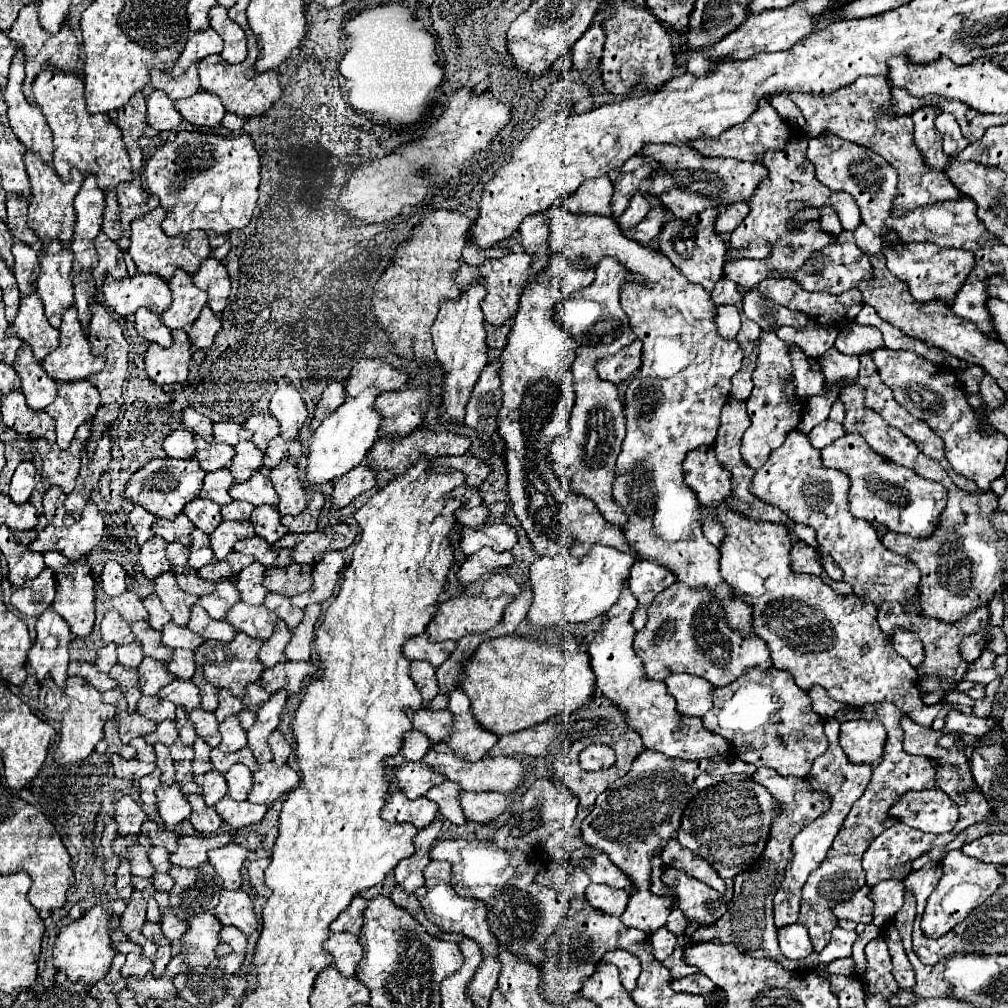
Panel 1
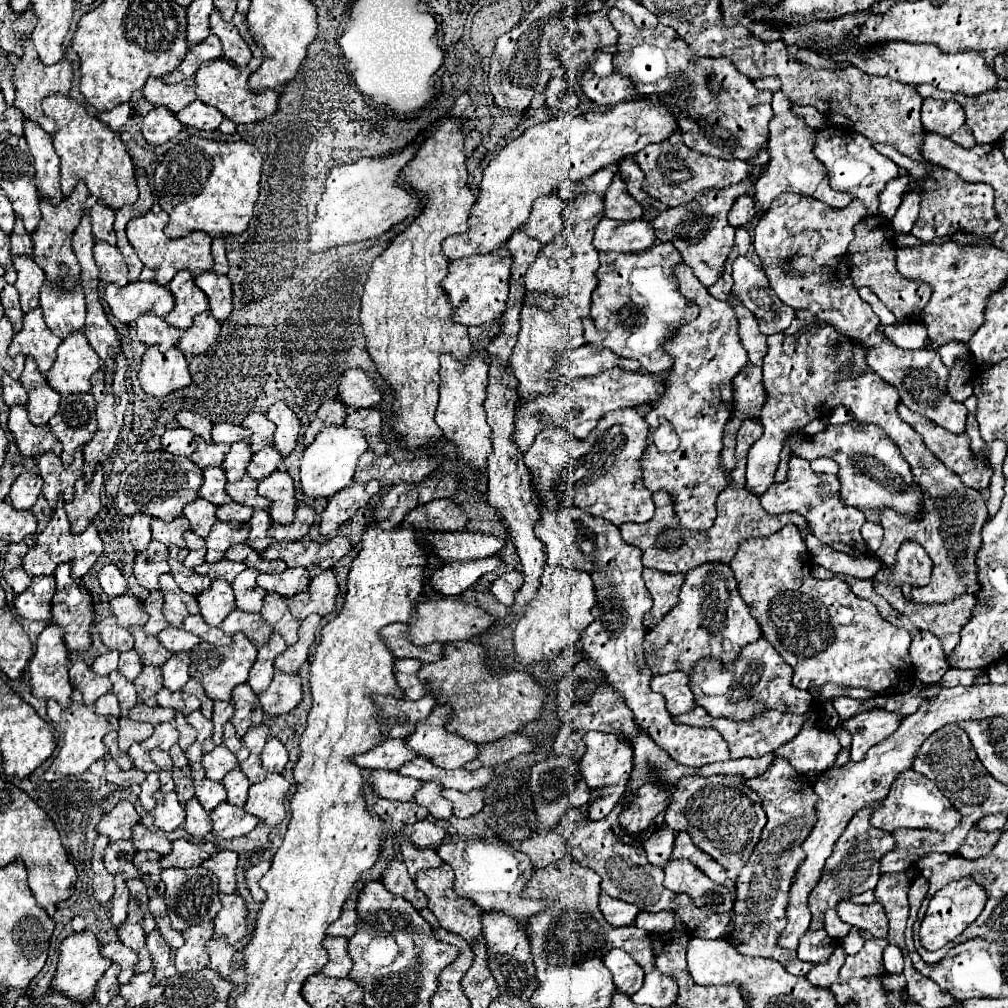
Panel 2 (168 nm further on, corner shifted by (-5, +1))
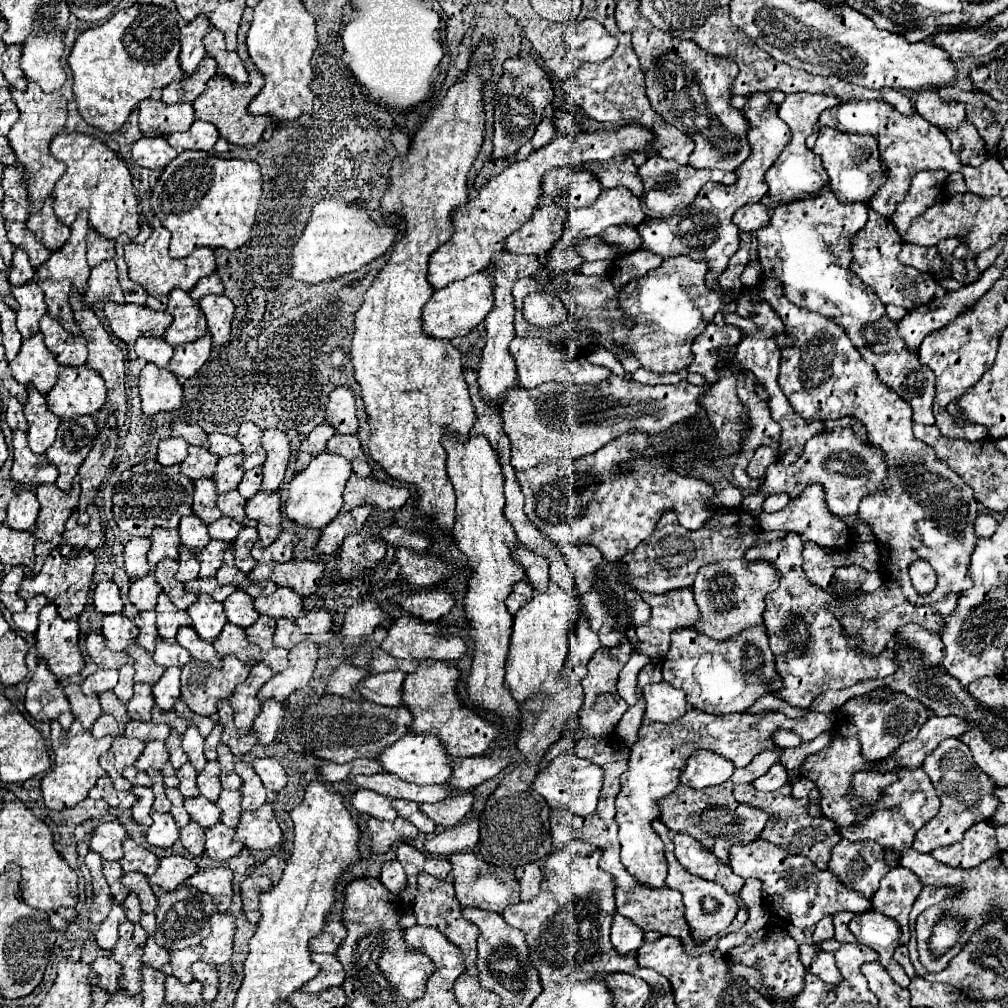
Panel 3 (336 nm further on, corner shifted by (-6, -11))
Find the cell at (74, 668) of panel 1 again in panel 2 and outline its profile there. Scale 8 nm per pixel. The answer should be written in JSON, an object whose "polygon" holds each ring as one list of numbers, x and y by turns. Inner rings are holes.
{"polygon":[[77,660,69,668,69,678,73,688,81,690,85,706,93,706,99,696,111,692,111,682,107,678,95,676,95,672,91,672,91,668,83,660]]}

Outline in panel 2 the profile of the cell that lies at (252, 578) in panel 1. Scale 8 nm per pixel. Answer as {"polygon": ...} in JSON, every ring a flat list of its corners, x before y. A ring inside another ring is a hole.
{"polygon":[[245,568,237,578,235,578,235,604,239,610,245,612,259,612,263,598,267,592,263,592,263,588,259,588,255,584,255,578,259,576,259,572,255,572,253,568]]}

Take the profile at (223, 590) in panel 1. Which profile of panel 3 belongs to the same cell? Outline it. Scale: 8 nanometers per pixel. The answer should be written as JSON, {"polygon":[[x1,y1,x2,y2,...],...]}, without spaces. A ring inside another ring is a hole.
{"polygon":[[200,594,198,602,192,604,186,612,190,614,192,626,198,632,198,636,208,642,214,642,220,636,224,624,228,622,222,602,212,600,212,596,208,594]]}

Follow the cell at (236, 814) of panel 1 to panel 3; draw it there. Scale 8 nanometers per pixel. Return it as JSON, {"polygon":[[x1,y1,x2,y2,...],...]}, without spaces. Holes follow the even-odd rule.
{"polygon":[[224,822,206,828,206,854,214,860,228,860,236,856,244,844,236,844,234,834,236,830,228,828]]}

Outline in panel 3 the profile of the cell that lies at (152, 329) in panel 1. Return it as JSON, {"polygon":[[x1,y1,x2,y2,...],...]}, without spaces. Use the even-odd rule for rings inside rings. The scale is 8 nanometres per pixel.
{"polygon":[[140,336,136,340,134,348,140,358,154,362,160,368,164,368,170,362,172,352,174,352,174,348,170,344,166,344,162,338,154,338,154,336]]}

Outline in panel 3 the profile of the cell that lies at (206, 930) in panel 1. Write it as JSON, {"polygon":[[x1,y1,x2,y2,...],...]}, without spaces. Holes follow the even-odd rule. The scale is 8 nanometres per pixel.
{"polygon":[[202,944,172,952,172,954,170,954,172,974,174,974,182,984,190,984,190,982,194,982,194,976,192,976,192,972,190,972,190,968,192,968,192,964,194,964,196,960,202,958,202,954,204,954]]}

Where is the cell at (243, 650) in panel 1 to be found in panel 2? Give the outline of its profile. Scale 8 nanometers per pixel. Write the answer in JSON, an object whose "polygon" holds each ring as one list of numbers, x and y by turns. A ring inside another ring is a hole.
{"polygon":[[241,632,233,634,233,642,229,646,211,646,207,642,201,642,189,652,189,658,191,658,189,674,191,674,191,678,197,678,203,684,205,694,211,700,229,700,231,688,247,682,255,656,257,656,257,648]]}

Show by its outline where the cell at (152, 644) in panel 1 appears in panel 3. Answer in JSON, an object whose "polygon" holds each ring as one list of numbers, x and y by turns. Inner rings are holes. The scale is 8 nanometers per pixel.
{"polygon":[[130,644,126,648,126,652,134,658,134,668,136,668,136,676,134,676,134,682,148,682,148,684,154,684,164,668,160,668,160,664,156,664,152,660,152,654,150,652,144,652,144,648,140,648,138,644]]}

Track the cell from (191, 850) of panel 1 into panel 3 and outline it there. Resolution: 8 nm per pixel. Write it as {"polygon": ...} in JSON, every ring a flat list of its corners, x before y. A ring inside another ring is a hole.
{"polygon":[[168,856,160,860,160,868,154,876,150,876,150,884,158,884,160,888,172,892,180,884,184,884,192,874,196,874,200,868,196,862,184,858,184,856]]}

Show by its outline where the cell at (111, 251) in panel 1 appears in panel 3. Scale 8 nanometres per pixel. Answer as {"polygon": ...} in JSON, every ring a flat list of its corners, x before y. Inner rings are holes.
{"polygon":[[104,260,98,266,92,268,90,278,88,278,88,288,84,294,86,304,96,304,96,302,124,302,124,294,118,282,118,270,114,260]]}

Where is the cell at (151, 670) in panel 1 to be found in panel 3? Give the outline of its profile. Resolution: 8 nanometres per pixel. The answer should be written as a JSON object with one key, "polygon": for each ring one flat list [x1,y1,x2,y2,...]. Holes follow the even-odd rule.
{"polygon":[[134,684,134,696,128,700,126,708,132,720,150,722,150,710,154,708,152,684]]}

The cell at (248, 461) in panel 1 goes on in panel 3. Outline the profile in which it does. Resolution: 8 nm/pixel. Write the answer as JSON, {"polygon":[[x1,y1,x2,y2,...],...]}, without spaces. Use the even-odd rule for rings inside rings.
{"polygon":[[232,454,232,456,224,456,218,460,216,472,214,472,214,482,216,482,218,494,238,488,242,474,244,474,242,458,244,458,242,454]]}

